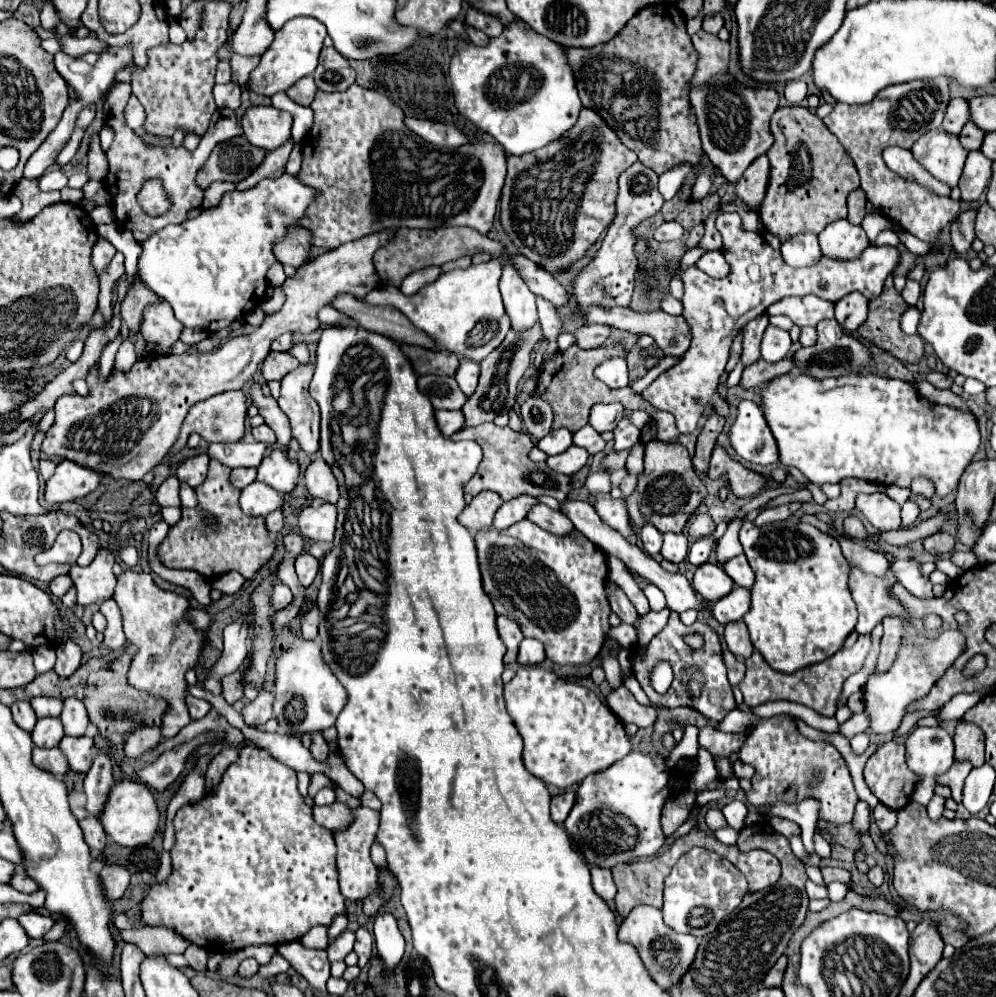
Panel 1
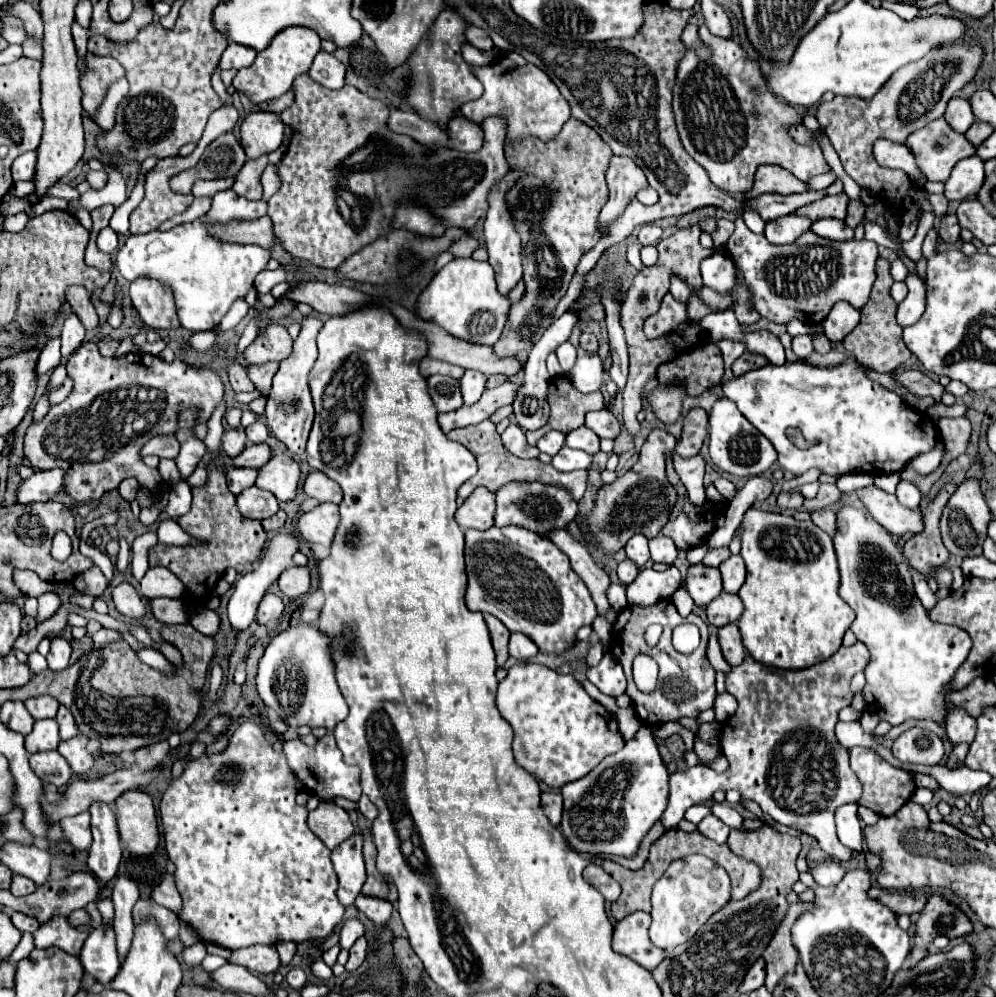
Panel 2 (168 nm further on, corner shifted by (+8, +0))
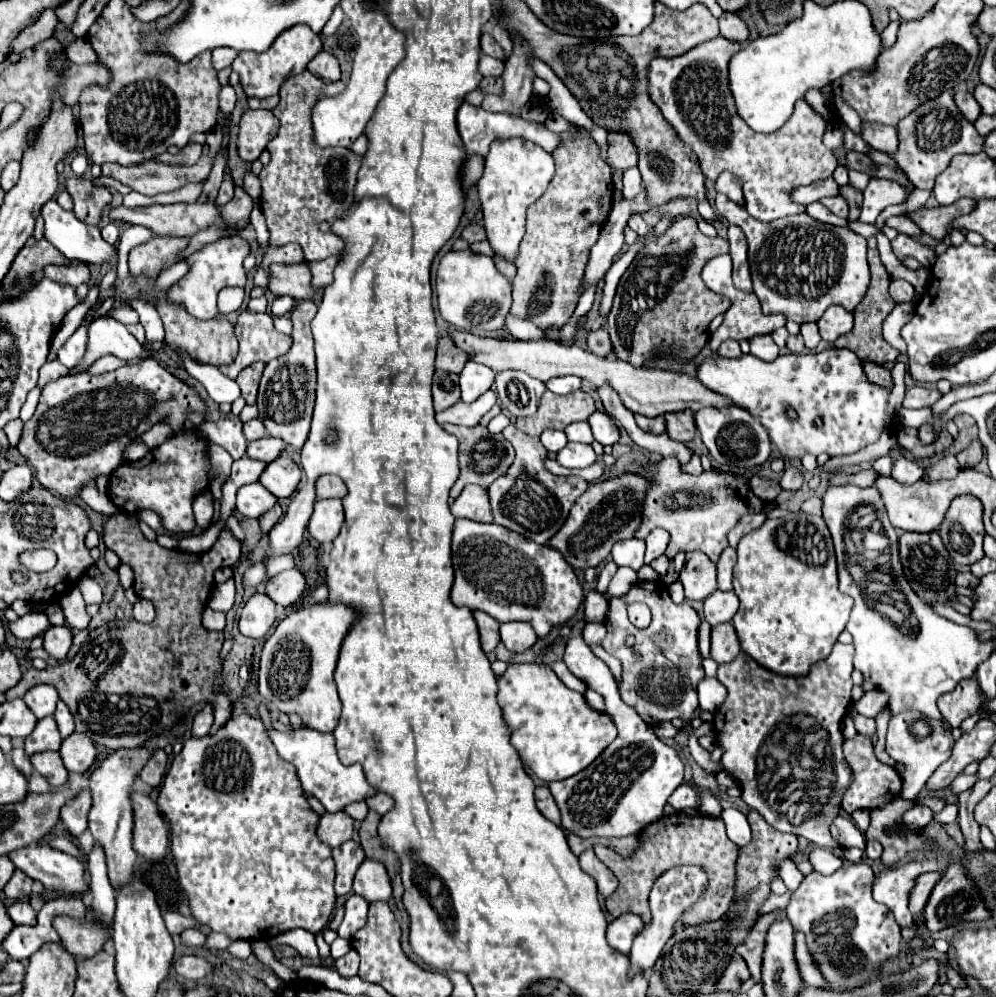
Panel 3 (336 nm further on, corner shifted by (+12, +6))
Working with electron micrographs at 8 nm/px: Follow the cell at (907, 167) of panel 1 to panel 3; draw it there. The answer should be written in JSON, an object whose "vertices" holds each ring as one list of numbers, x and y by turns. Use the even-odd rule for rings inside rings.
{"vertices":[[862,121,862,131,860,131,862,139,874,147,876,151,884,151,884,153,894,153,896,145,898,145,898,137,896,137,896,129,890,125,882,125,882,123,870,123,870,121]]}

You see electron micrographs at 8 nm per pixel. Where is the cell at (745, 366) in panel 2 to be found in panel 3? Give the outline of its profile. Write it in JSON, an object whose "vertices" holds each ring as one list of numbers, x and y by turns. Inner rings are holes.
{"vertices":[[726,339,726,341,720,345,718,355,720,355,720,357,740,357,742,351,740,351,740,347,738,347,738,341]]}

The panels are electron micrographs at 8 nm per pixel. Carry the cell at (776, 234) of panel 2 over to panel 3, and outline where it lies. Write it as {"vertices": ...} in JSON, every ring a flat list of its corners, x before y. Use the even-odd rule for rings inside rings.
{"vertices":[[716,37,712,41,700,43,684,55,672,59,652,59,648,65,648,95,662,111,664,119,676,129,682,141,694,149,700,159,700,167,704,177,716,181,722,171,730,171,742,179,744,199,748,205,748,213,760,221,774,221,786,215,804,213,806,207,792,201,792,191,802,185,810,185,822,179,828,179,838,167,832,151,824,147,822,135,826,133,826,121,804,101,796,101,796,109,792,117,774,133,756,133,740,117,736,117,736,107,732,105,732,95,728,93,728,61,740,51,742,45,736,41,728,41,724,37]]}

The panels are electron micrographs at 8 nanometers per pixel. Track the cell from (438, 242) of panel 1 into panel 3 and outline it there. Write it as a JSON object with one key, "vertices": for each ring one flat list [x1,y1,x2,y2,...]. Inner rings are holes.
{"vertices":[[326,257,322,261,312,261,308,263,310,273,312,273,312,287,314,289,324,289,328,283,334,281,334,267,336,267,336,257]]}

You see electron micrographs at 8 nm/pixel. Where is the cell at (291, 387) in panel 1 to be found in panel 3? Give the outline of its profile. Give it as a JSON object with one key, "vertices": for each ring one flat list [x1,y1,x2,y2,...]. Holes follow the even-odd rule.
{"vertices":[[298,301,292,311,290,311,290,319,292,319,292,347,288,349,288,353,284,353,282,357,268,361,262,381,260,381,260,389,258,389,258,419,264,423,266,431,272,437,278,437,282,441,286,441,288,445,294,447,302,447,306,437,308,437,308,429,310,429,310,419,312,419,312,409,314,409,314,397,316,397,316,365,314,365,314,339,312,339,312,331,310,331,310,321,316,315,318,305,314,301]]}

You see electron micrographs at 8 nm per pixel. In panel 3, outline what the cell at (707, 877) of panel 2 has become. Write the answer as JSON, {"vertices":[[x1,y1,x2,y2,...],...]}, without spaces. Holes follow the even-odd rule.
{"vertices":[[682,865,682,867,676,867,676,869,670,869,666,871,654,885,652,893,650,893,650,909,652,909,652,923,646,925,642,929,642,933,634,939,634,945,632,945,632,951,628,953,630,957,630,973,628,977,634,977,638,973,646,973,654,967,656,959,660,957,662,953,662,947,666,945,666,941,672,937,674,933,674,923,682,917,682,913,692,907,700,895,704,893,704,885,708,883,706,879,706,873,704,869,700,867,692,867,692,865]]}

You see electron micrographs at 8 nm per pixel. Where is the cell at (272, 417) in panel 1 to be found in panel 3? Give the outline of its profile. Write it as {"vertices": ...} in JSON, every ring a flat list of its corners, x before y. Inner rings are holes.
{"vertices":[[142,295,140,297,144,301,148,301,150,305,154,305,154,309,158,311,162,323,164,323,164,331,166,331,166,343,174,343,178,347,182,347,186,353,190,353,192,359,200,361,200,363,208,363,208,365,228,365,234,361,236,353,238,353,238,341,234,335,234,325,224,319,224,317,214,317,210,321,200,321,192,315,186,313,186,309,182,305,176,305,176,301,172,301,170,297,150,297,150,295]]}

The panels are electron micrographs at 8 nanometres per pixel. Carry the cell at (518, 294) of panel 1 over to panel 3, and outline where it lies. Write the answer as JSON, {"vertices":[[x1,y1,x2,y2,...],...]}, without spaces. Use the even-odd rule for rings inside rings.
{"vertices":[[524,139,492,141,486,157,484,175,478,181,478,195,484,211,484,227,496,255,514,261,516,249,524,235,526,209,536,201,554,177,554,159,540,145]]}

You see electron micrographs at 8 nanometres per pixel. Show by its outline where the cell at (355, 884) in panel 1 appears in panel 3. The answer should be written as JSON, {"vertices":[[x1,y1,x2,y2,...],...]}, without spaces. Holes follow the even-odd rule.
{"vertices":[[346,841,340,849,332,849,336,861,336,895,344,897,352,891,354,873,364,861,364,851,358,843]]}

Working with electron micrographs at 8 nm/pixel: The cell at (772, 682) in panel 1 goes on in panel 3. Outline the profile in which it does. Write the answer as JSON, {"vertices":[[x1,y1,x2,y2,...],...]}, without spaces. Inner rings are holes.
{"vertices":[[836,643,830,657,812,665,806,677,780,677,752,661,746,653,740,653,732,663,718,667,718,681,728,689,726,701,714,713,714,733,724,747,722,769,726,769,744,793,744,803,756,809,774,829,806,837,810,843,824,849,840,849,832,839,828,827,840,811,840,801,852,773,842,753,842,721,850,709,852,689,852,657,854,645]]}

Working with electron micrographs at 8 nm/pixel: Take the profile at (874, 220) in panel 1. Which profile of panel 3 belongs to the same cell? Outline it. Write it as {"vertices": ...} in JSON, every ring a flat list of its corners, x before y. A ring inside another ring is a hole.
{"vertices":[[870,179,868,187,863,191,863,204,859,220,863,223,876,223,878,213,890,205,898,205,908,199,908,191,904,191,898,183,888,179]]}

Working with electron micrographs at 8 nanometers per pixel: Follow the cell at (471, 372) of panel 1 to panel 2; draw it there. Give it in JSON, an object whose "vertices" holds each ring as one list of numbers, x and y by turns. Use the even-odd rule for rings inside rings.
{"vertices":[[466,369,462,379,460,379,460,391,462,391,464,403,466,405,476,403,482,397,482,393,484,393,484,385,486,385,486,375]]}

